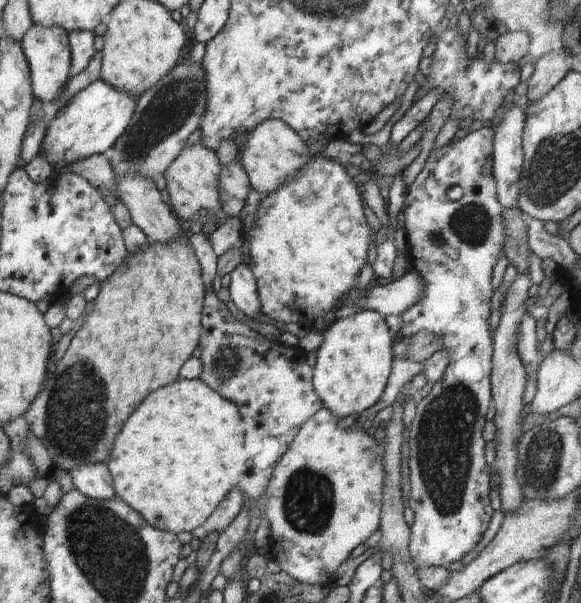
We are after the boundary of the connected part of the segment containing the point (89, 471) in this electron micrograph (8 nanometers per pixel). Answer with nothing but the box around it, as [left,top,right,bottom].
[69,462,117,501]

